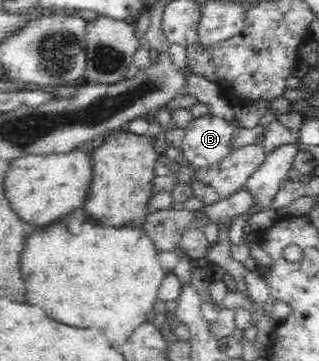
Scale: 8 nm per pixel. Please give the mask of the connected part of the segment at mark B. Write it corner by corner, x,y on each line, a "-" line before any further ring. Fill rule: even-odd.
208,114
194,119
185,129
183,149
187,161
198,169
211,167
227,158
234,148
231,140
239,124

